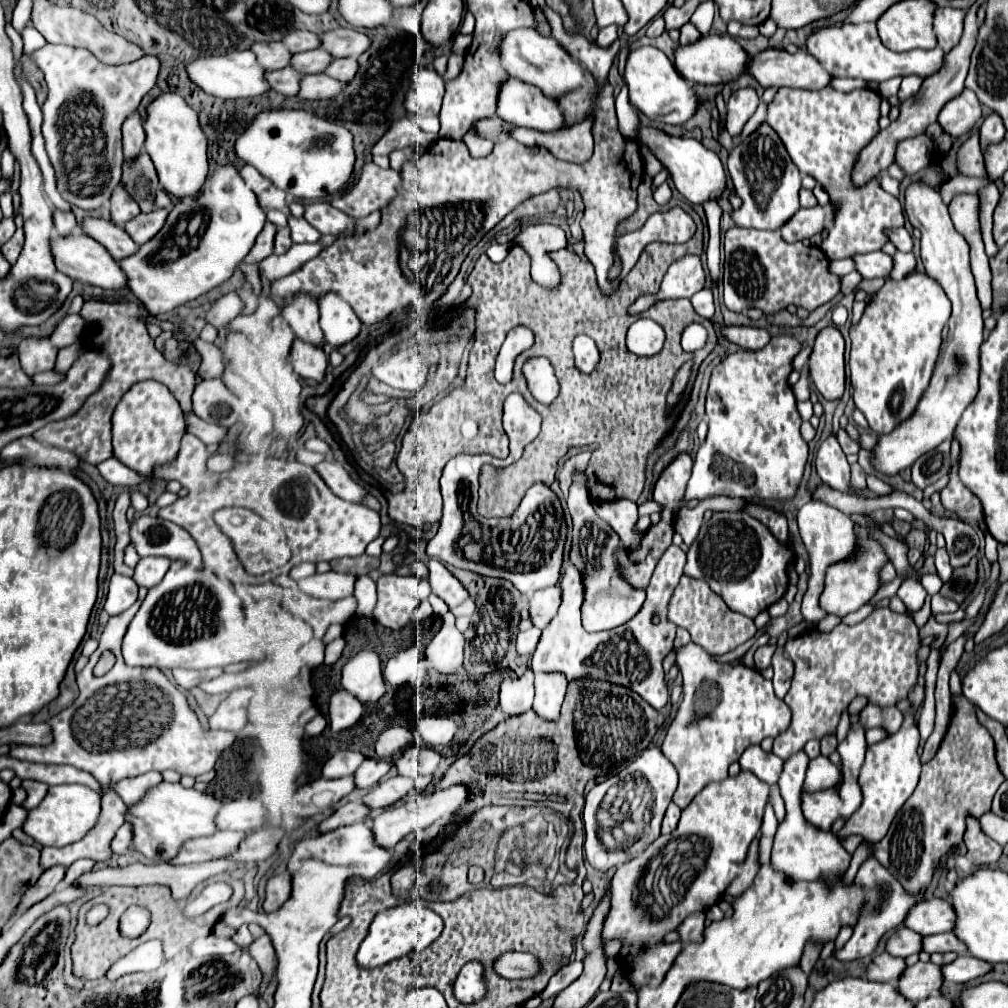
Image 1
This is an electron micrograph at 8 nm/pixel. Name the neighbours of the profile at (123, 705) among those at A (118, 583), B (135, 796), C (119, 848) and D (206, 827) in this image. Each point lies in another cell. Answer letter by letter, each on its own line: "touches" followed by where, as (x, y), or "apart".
A: touches (124, 610)
B: touches (127, 778)
C: touches (113, 837)
D: touches (127, 813)

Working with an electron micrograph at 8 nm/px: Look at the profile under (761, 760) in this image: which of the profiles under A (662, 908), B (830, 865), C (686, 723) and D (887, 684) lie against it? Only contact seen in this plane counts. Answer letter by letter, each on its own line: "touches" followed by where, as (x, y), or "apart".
A: touches (757, 777)
B: touches (781, 772)
C: touches (746, 749)
D: touches (777, 756)

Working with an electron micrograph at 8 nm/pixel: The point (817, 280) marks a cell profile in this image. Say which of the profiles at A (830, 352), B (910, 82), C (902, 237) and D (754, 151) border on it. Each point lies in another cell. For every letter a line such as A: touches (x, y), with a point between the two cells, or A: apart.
A: apart
B: apart
C: apart
D: touches (756, 228)

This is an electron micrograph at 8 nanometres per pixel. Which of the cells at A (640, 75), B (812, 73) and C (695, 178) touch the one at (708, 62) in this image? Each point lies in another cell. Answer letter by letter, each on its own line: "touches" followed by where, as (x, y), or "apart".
A: touches (680, 74)
B: touches (749, 64)
C: apart

